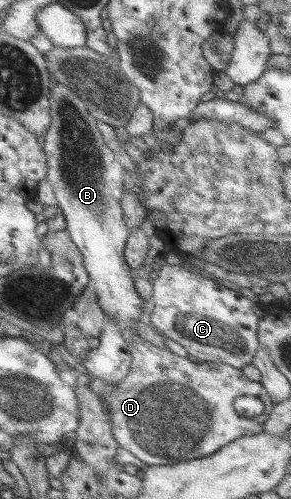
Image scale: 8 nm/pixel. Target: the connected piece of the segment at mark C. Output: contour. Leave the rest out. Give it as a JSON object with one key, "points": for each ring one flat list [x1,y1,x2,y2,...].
{"points":[[164,264,155,267,152,274,150,298,154,302,148,318,150,327,162,338,170,339,184,348,187,354,196,362,224,363,241,369,251,361,257,349,256,330,258,318,252,312,254,303,241,296,238,291,217,285,213,280,202,278,184,266]]}

